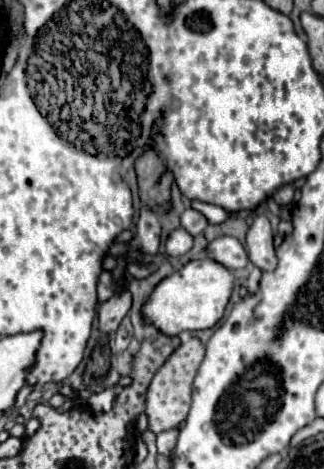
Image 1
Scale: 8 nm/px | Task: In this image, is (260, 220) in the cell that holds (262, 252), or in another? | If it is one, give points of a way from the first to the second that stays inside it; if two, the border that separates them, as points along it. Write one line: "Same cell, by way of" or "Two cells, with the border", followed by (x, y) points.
Same cell, by way of (260, 236)

